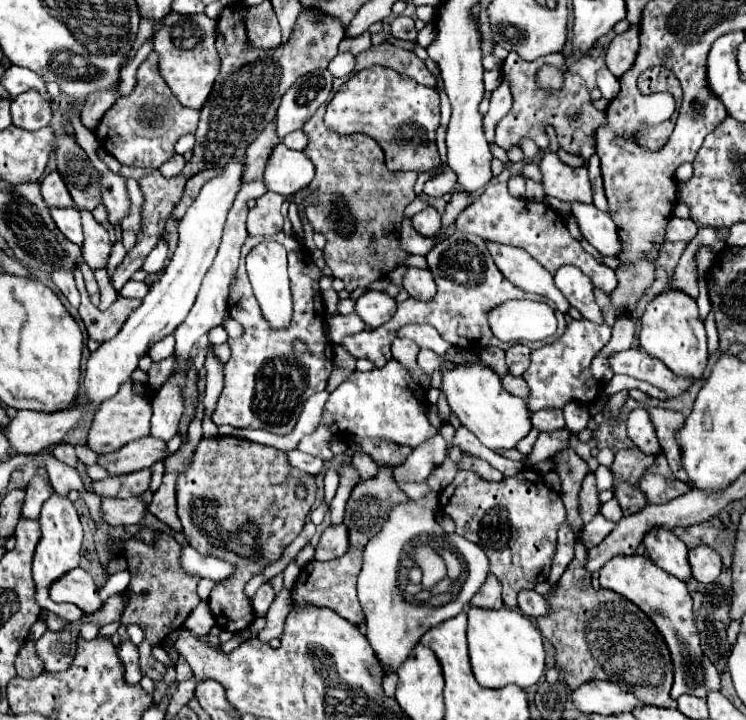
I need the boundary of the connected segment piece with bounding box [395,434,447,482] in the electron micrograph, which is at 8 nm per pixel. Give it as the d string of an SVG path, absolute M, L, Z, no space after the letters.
M437 434L433 440L427 440L419 444L417 448L413 448L407 462L403 462L399 470L395 470L395 480L397 482L425 482L433 466L443 464L445 454L447 454L447 444L441 438L441 434Z

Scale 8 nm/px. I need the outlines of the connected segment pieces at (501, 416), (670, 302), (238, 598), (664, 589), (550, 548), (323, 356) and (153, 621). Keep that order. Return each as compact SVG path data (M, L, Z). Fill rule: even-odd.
M455 364L453 368L441 368L441 392L447 396L447 402L449 402L451 410L453 410L453 414L459 418L459 422L465 428L469 428L491 450L515 448L515 444L523 436L527 436L527 432L531 430L529 412L527 412L523 400L509 394L507 390L503 390L501 378L487 366L481 366L481 364Z
M667 288L655 300L651 300L641 316L641 332L639 346L649 354L665 362L675 374L685 378L701 378L707 366L707 334L703 328L703 320L699 318L697 300L683 290Z
M225 436L225 444L221 444L221 460L219 448L205 450L207 454L195 452L191 466L177 478L177 512L183 524L183 534L193 548L197 548L205 556L225 558L225 562L231 562L235 566L233 582L215 582L215 588L211 590L209 596L209 608L221 630L241 632L255 620L253 602L245 594L245 584L255 574L261 574L269 564L279 560L283 550L303 530L307 512L315 502L315 478L301 470L295 470L281 450L251 440ZM297 484L303 484L307 488L305 498L297 498L295 494Z
M619 554L601 568L599 584L601 588L619 592L621 596L637 604L663 634L675 666L675 682L671 688L671 698L679 698L681 694L693 694L705 698L709 690L719 690L719 672L709 662L709 658L703 656L699 646L699 634L691 610L693 602L685 582L679 582L679 578L667 574L665 570L659 570L659 566L651 562L651 558L637 554Z
M525 468L513 478L503 478L499 482L489 482L479 478L477 474L459 470L455 480L441 490L439 506L445 514L453 518L457 524L457 534L475 542L483 548L489 558L489 572L495 574L503 584L503 602L509 608L517 606L517 592L523 588L533 588L537 582L543 582L549 574L555 544L557 544L557 530L565 520L565 506L561 502L561 494L551 490L545 482L541 472Z
M249 236L246 239L241 248L237 282L235 286L231 286L229 292L229 312L237 322L243 324L245 336L239 340L229 340L231 358L225 364L225 388L219 396L213 422L217 426L231 424L235 428L261 428L273 434L289 434L303 410L305 400L311 394L325 390L333 368L331 364L333 346L325 336L325 324L323 324L325 310L319 292L321 270L315 266L307 250L289 250L289 280L293 290L291 326L287 330L275 332L263 320L245 266L249 250L261 240L263 238L259 236ZM295 338L307 342L307 352L301 356L293 354L291 350L291 342Z
M155 530L153 544L131 536L131 538L127 538L127 542L125 540L109 540L107 550L113 556L125 556L125 560L129 564L131 582L129 582L127 590L121 594L123 602L125 602L121 622L123 624L135 622L143 628L145 640L139 644L139 668L141 668L143 676L149 676L151 680L159 682L159 680L163 680L167 668L159 660L155 660L153 648L161 646L171 632L179 630L183 626L183 622L187 620L187 616L191 614L191 610L199 604L201 598L197 596L197 582L201 578L187 574L179 566L181 546L171 534L161 532L161 530Z

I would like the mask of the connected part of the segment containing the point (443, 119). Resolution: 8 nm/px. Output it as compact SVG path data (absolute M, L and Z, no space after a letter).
M438 89L440 95L440 125L447 128L449 124L449 116L451 116L451 106L449 106L449 98L443 89Z

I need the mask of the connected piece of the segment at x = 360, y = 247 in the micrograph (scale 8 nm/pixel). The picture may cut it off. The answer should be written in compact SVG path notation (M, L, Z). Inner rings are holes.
M317 110L303 126L309 138L303 150L315 166L315 178L309 188L295 192L295 204L303 204L307 196L315 196L317 204L305 206L305 218L315 232L327 238L323 248L323 260L331 268L335 278L345 282L345 290L351 292L357 286L369 288L375 280L387 276L395 266L403 264L409 254L399 246L399 226L403 222L403 210L413 202L417 172L391 172L387 170L383 150L367 134L339 136L323 126L323 112ZM369 238L377 240L375 252L367 248Z

